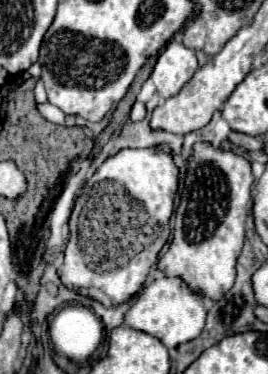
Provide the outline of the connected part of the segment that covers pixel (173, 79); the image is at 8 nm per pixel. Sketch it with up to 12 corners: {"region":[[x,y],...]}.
{"region":[[170,40],[142,85],[147,111],[176,96],[198,68],[196,54]]}

